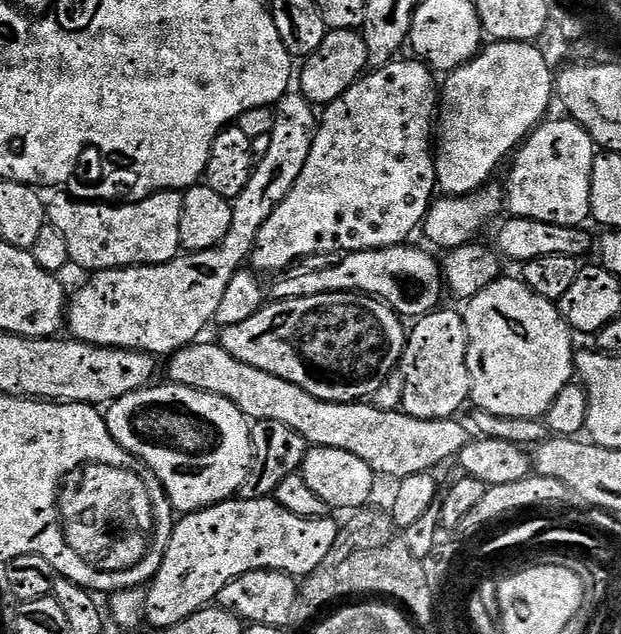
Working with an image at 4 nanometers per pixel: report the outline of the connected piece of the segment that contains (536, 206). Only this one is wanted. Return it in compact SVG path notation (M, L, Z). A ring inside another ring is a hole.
M573 120L541 123L513 155L510 179L504 182L504 202L516 218L544 224L581 227L590 218L592 164L596 147L592 136Z

